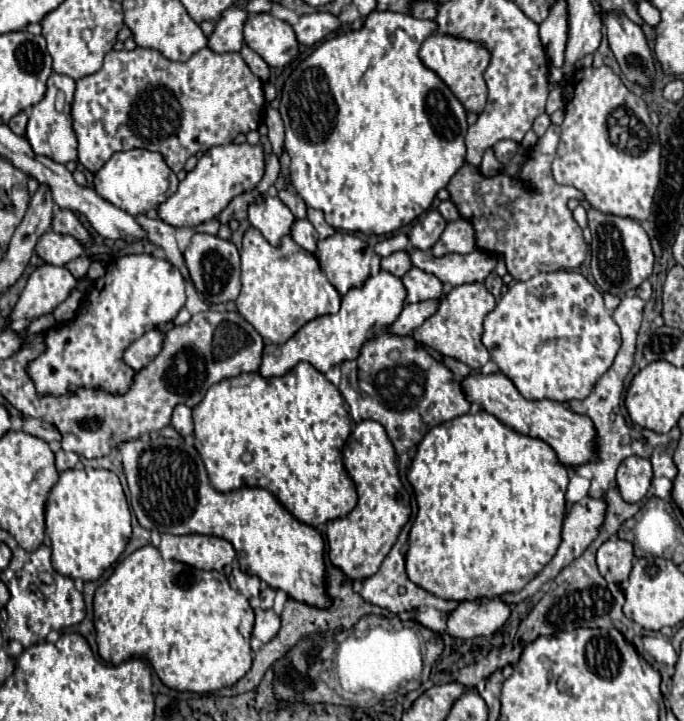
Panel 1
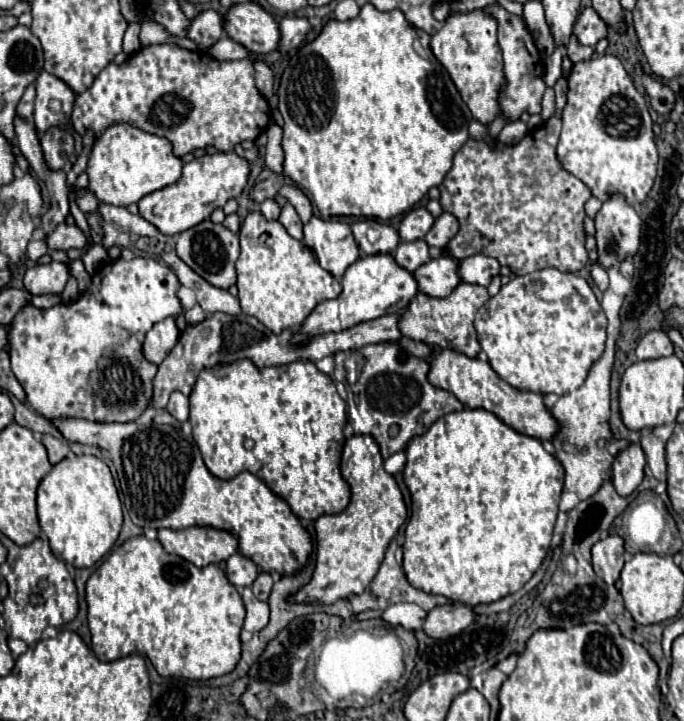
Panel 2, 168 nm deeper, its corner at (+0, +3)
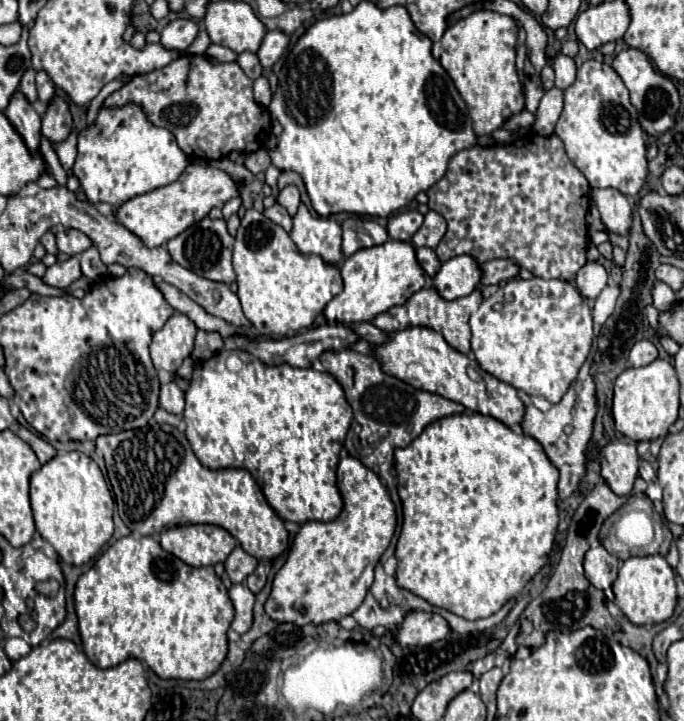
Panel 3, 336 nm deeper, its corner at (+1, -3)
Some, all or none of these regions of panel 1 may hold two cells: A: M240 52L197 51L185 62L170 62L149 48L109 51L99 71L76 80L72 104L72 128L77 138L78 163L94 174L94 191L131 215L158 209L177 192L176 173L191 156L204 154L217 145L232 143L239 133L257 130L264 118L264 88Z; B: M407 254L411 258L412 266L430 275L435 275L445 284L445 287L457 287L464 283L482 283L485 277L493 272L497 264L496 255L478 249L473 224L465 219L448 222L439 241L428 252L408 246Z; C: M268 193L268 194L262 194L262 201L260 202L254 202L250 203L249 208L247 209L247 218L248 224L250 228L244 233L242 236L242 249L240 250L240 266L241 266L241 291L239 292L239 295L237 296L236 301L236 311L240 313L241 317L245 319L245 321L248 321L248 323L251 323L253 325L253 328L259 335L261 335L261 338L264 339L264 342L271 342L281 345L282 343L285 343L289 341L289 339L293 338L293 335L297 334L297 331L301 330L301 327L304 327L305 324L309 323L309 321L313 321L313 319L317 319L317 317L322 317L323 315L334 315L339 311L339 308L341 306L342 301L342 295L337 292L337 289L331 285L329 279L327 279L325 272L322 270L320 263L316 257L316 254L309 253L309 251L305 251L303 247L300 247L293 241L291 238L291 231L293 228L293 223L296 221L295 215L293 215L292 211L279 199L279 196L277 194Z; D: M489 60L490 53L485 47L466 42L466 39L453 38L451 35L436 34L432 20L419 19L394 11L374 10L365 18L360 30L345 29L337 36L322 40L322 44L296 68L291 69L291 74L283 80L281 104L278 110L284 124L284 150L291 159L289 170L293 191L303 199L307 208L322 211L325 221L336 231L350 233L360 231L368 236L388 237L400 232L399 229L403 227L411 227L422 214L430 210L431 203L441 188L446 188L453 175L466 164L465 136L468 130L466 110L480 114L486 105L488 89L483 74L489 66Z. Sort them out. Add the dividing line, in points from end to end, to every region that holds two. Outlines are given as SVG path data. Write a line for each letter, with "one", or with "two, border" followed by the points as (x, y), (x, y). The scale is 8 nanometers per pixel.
A: two, border (93, 173), (99, 170), (114, 153), (131, 148), (155, 151), (175, 173)
B: two, border (430, 250), (437, 257), (448, 253), (462, 254), (478, 250)
C: two, border (250, 228), (256, 228), (273, 246), (278, 246), (287, 234), (290, 236)
D: two, border (434, 33), (420, 45), (417, 53), (418, 56), (438, 76), (465, 110)

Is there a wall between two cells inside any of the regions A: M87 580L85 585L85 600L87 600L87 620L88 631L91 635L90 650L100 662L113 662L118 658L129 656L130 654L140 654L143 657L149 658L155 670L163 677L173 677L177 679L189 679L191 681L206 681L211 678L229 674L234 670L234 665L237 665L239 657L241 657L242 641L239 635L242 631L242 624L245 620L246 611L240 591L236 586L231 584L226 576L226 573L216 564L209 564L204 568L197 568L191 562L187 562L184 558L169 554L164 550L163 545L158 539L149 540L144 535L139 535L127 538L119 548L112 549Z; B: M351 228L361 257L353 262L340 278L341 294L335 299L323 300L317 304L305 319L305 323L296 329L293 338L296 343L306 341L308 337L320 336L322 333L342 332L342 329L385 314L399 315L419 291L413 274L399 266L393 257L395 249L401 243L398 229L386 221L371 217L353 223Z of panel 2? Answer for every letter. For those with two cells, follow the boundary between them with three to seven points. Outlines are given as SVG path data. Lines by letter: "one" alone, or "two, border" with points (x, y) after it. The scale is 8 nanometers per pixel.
A: one
B: two, border (392, 253), (370, 253), (361, 256)

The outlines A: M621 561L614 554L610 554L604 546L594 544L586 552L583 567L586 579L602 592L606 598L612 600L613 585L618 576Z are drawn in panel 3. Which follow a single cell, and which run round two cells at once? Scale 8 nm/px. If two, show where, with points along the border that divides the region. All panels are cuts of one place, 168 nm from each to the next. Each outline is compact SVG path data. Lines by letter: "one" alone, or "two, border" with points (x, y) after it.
A: one

